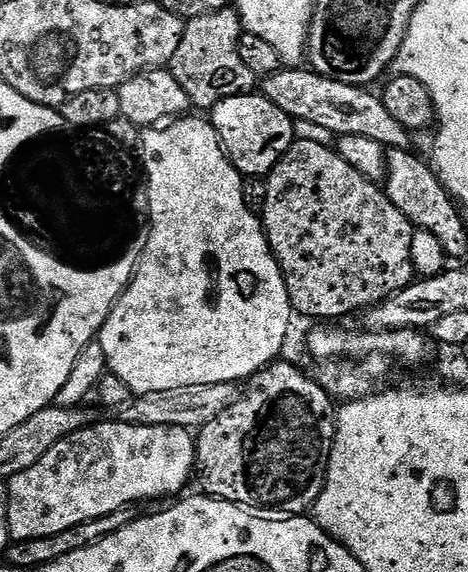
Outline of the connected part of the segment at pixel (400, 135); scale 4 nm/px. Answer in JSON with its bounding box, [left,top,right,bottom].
[261,68,410,150]

